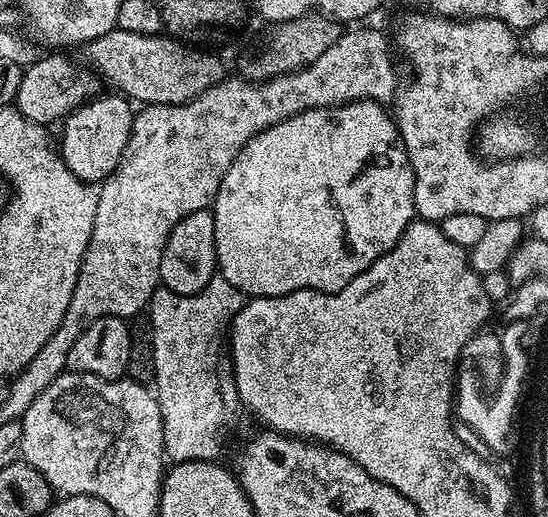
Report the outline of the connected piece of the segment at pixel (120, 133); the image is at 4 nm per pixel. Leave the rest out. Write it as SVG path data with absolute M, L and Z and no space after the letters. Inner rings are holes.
M123 95L104 96L85 101L62 121L64 130L60 133L58 156L66 163L68 170L85 183L103 183L108 180L108 176L116 170L122 159L122 151L132 130L134 109L131 109L133 106L129 98Z

